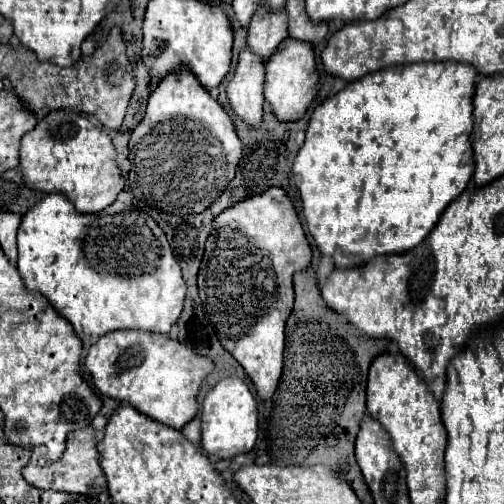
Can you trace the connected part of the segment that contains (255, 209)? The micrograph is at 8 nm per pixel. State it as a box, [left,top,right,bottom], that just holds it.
[198,187,312,399]

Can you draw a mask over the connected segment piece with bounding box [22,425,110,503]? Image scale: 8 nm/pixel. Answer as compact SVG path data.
M84 427L84 429L76 429L72 433L68 433L68 443L66 443L66 451L58 461L48 461L46 457L46 449L44 447L36 447L32 449L32 459L30 463L24 467L24 479L32 485L36 485L38 489L54 489L54 491L66 491L66 493L80 493L80 495L88 495L88 497L100 497L100 501L110 501L110 493L108 493L108 483L106 483L106 475L98 463L98 451L96 451L96 429L94 427Z

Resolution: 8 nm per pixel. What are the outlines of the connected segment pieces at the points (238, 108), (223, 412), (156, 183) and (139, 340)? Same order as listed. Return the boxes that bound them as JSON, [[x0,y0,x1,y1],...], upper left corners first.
[[226,45,264,127],[202,379,258,459],[128,69,242,215],[84,329,212,429]]

